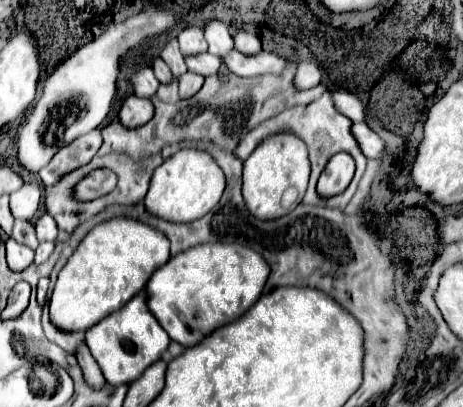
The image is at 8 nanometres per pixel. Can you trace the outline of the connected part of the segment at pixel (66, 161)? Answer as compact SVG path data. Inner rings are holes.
M99 129L79 137L77 141L69 143L67 147L59 149L49 165L39 171L39 177L45 187L53 187L63 175L87 165L101 147L101 133Z

